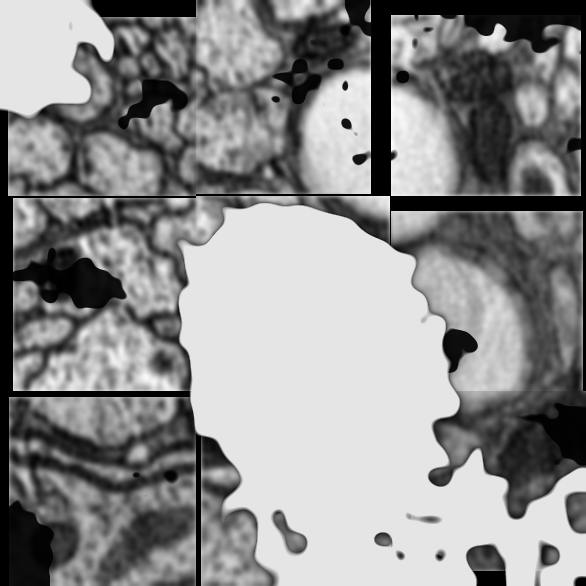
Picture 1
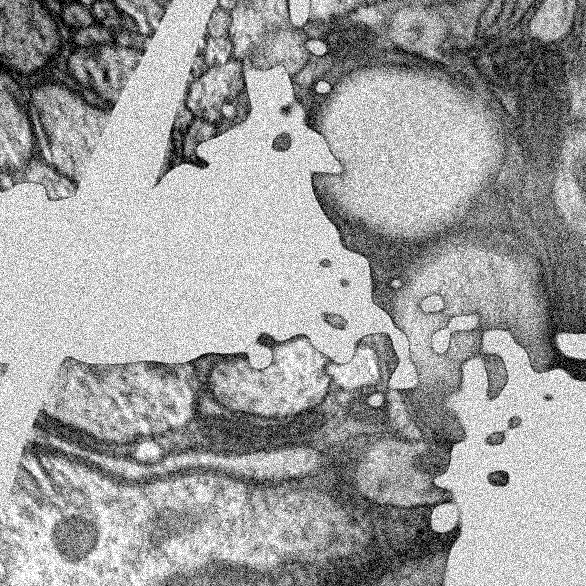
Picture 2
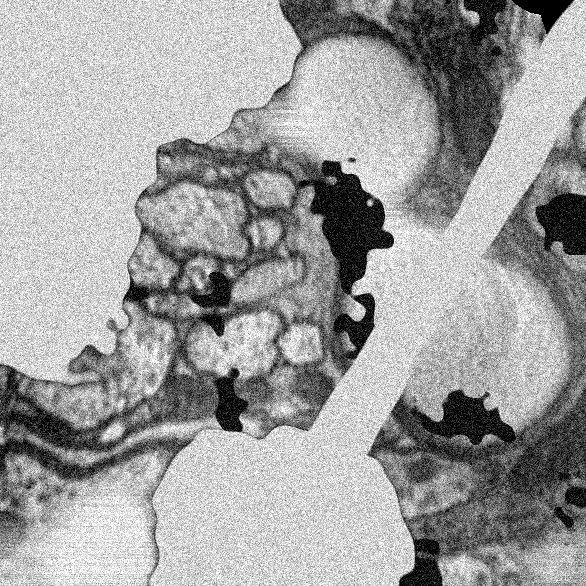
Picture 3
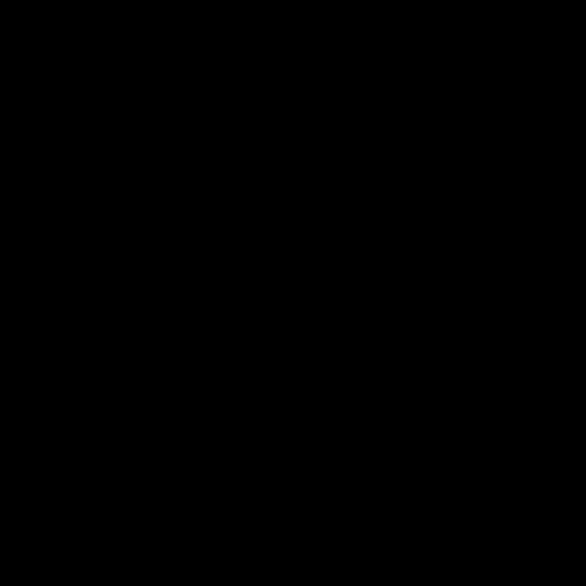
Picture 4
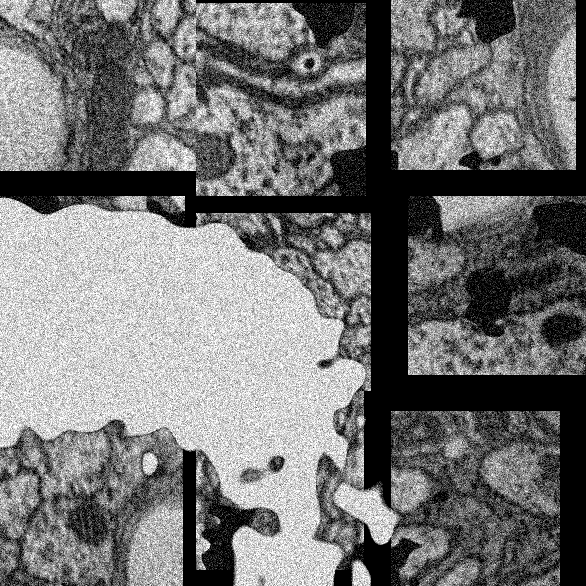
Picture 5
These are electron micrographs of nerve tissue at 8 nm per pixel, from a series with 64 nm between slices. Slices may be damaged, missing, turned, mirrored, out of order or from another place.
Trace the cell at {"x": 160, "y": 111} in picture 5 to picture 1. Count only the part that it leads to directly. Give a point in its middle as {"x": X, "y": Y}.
{"x": 531, "y": 101}

